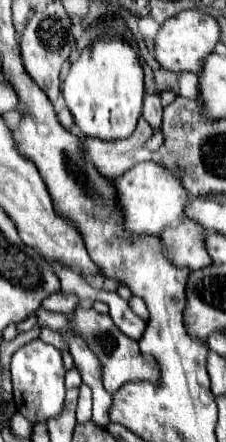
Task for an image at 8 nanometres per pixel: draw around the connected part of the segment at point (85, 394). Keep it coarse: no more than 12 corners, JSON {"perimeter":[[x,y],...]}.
{"perimeter":[[91,388],[79,390],[77,422],[91,420]]}

